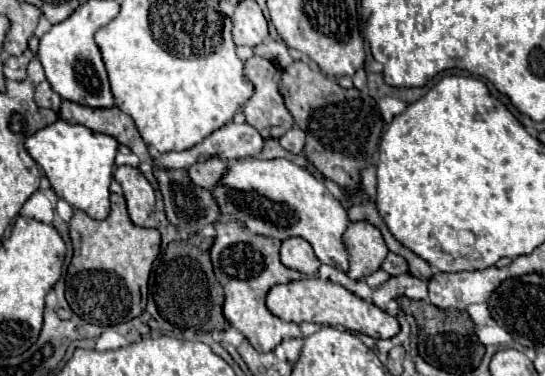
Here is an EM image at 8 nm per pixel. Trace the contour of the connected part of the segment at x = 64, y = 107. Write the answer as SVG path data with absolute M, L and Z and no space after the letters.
M62 101L60 105L62 119L68 123L80 123L92 131L104 133L114 137L118 143L130 147L132 153L140 157L142 163L152 165L152 155L146 149L146 143L142 141L134 121L122 113L118 107L112 109L90 109L90 107L80 107L78 103L68 103Z

